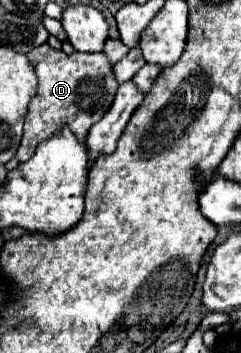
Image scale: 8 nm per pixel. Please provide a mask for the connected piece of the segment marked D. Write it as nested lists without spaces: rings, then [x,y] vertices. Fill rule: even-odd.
[[[42,44],[28,52],[28,60],[32,62],[38,74],[38,94],[34,96],[28,108],[28,116],[24,122],[24,136],[16,152],[16,158],[20,162],[28,162],[36,146],[52,138],[64,126],[68,126],[72,134],[80,142],[84,142],[90,128],[112,106],[112,100],[118,90],[114,68],[112,64],[108,64],[108,58],[104,52],[98,52],[98,54],[74,52],[72,56],[66,56],[62,50],[54,50],[48,44]]]

